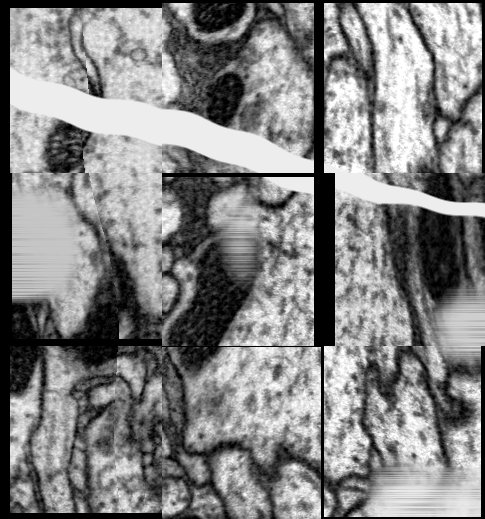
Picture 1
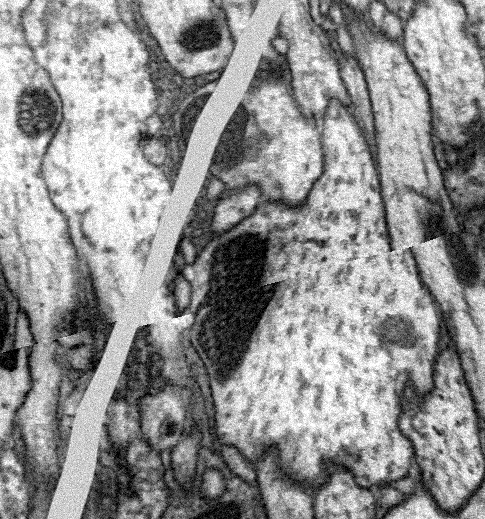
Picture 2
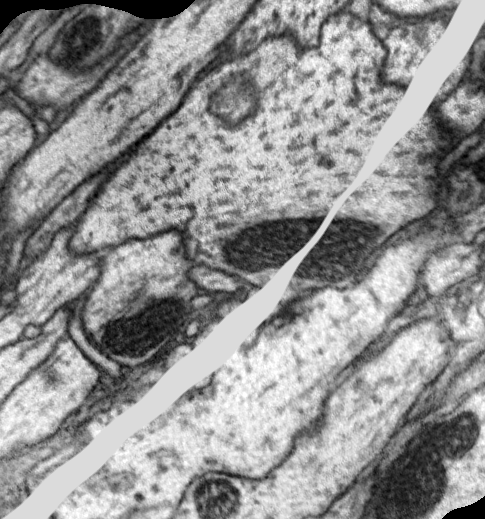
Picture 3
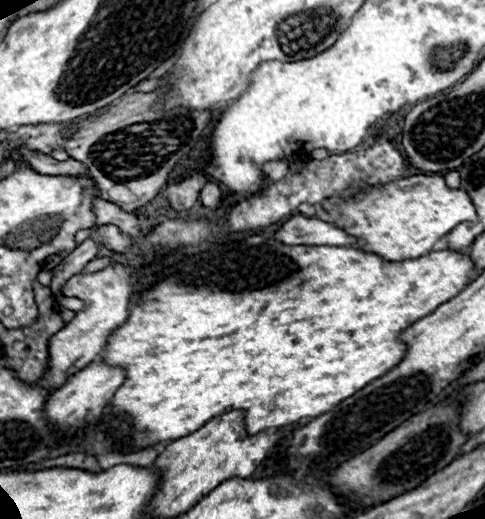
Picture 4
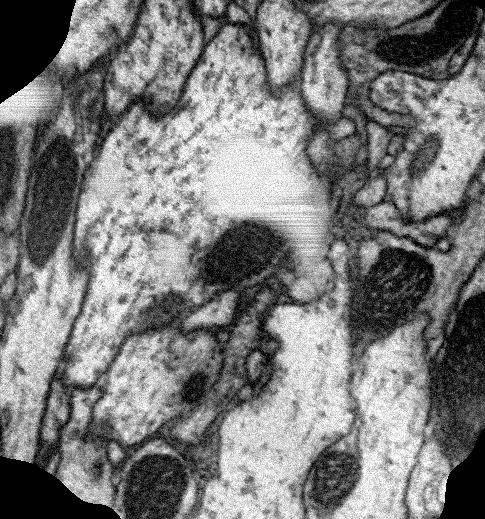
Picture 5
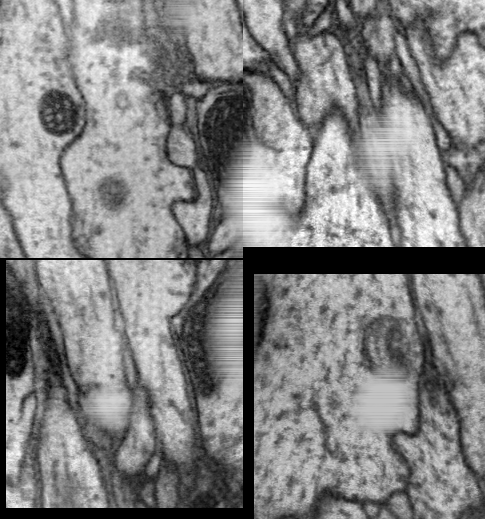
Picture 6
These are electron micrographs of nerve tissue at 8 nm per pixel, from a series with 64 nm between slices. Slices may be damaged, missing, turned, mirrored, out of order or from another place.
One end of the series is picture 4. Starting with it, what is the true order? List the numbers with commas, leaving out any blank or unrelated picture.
4, 5, 1, 2, 3, 6

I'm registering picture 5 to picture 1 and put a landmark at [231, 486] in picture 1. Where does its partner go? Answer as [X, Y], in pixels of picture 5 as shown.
[330, 70]

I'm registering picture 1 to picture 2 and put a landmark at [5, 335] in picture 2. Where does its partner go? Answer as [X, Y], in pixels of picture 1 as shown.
[34, 363]

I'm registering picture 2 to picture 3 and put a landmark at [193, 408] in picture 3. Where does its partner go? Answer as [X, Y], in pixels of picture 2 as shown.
[126, 132]

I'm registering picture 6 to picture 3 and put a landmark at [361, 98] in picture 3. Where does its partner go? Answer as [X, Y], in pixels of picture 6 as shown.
[321, 456]

